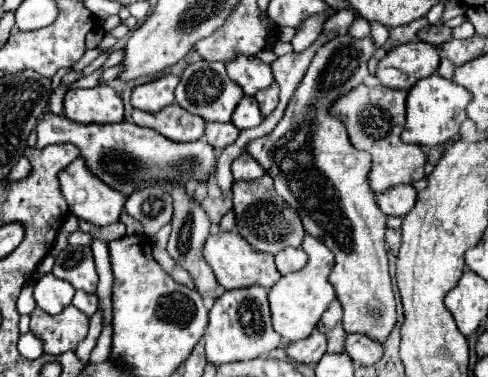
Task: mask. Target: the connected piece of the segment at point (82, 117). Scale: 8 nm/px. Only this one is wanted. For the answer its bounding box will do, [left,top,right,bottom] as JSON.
[64,84,124,124]

